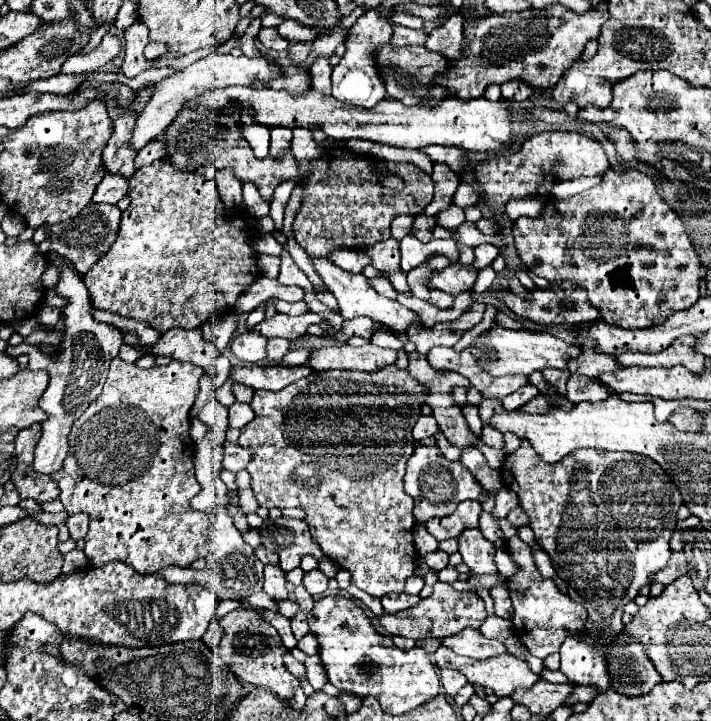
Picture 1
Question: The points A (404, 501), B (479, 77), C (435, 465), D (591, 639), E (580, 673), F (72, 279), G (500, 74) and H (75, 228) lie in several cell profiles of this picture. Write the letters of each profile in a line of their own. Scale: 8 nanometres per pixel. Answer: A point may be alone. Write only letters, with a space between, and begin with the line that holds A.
A
B G
C
D E
F
H

